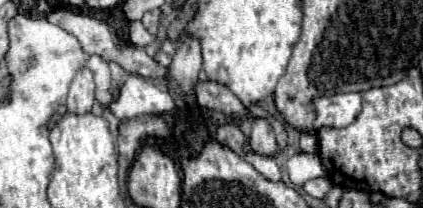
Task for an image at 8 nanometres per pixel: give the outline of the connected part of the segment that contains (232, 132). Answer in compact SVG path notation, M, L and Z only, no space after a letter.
M227 123L227 125L221 125L217 129L217 137L215 137L217 143L223 143L225 147L229 147L231 151L235 151L237 155L243 153L243 143L245 143L245 137L239 129L239 125L235 123Z

